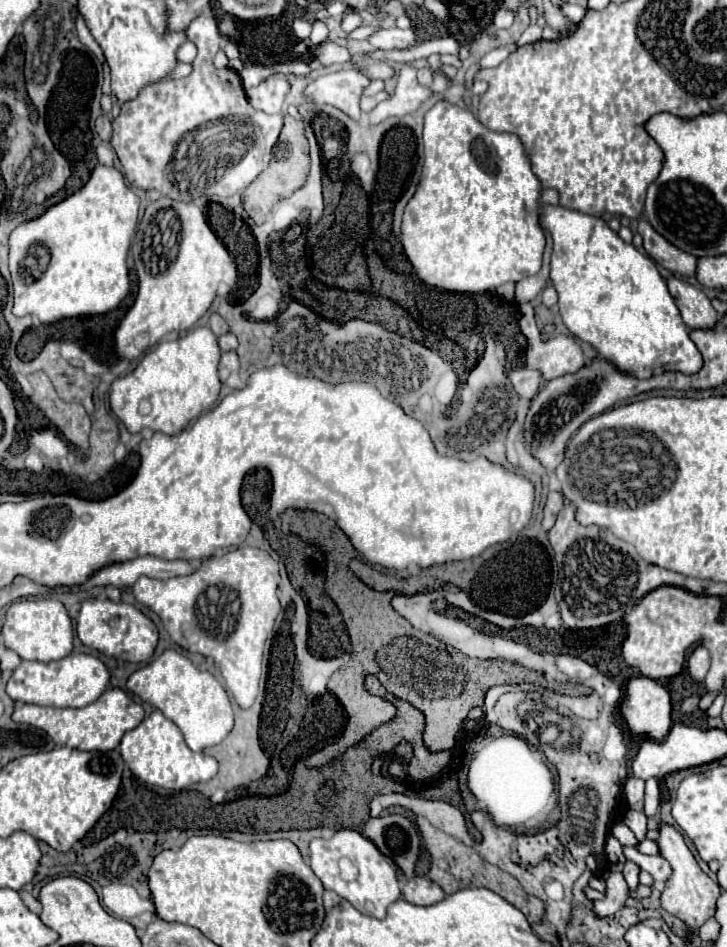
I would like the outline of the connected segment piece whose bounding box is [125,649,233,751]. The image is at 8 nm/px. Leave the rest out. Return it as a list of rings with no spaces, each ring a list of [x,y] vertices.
[[[163,651],[161,657],[137,669],[125,685],[131,693],[141,697],[141,701],[149,703],[153,709],[159,709],[167,719],[171,719],[185,735],[191,751],[203,751],[219,745],[233,729],[233,707],[221,683],[211,673],[197,669],[179,651]]]

